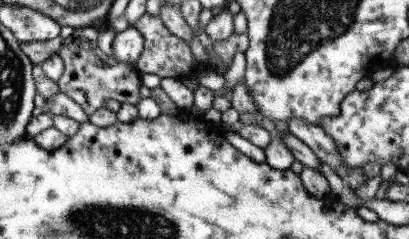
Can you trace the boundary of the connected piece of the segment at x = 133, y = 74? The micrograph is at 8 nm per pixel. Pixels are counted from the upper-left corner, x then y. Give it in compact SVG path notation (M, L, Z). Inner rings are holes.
M93 27L74 29L73 34L67 40L61 42L57 52L62 58L65 69L57 80L59 90L67 94L74 102L84 109L84 113L90 116L105 107L108 98L114 98L121 104L139 103L141 75L134 66L128 63L120 63L109 57L98 47L98 31Z

